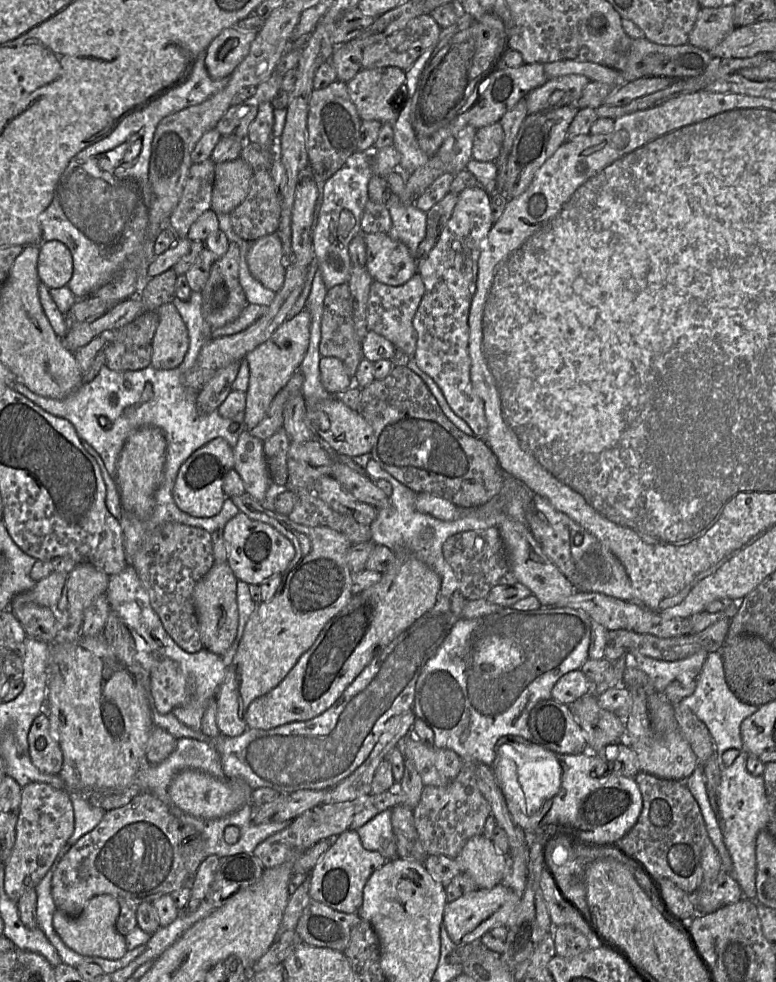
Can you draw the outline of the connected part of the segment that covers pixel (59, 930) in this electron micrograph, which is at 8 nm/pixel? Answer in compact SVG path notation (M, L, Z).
M98 895L90 899L78 917L69 917L56 909L53 915L53 928L63 943L74 952L83 956L116 960L128 951L125 937L115 927L119 904L110 895Z

